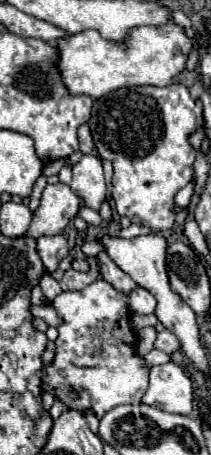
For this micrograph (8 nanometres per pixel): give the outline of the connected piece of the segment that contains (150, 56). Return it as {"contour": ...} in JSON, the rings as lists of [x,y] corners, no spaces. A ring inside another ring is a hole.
{"contour":[[[168,23],[164,27],[136,27],[130,31],[126,43],[110,43],[98,31],[82,31],[66,35],[56,41],[60,59],[56,69],[62,75],[64,87],[70,95],[88,95],[100,99],[110,91],[134,85],[170,85],[186,67],[188,51],[194,43],[184,35],[180,25]]]}

